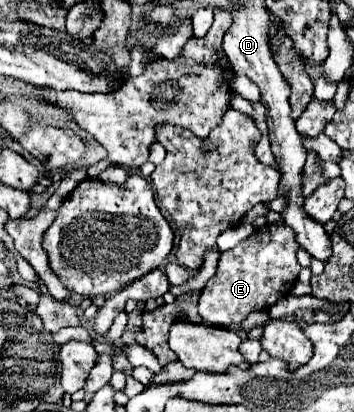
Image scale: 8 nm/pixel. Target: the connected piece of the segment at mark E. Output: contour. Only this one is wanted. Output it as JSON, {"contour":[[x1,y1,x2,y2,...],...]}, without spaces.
{"contour":[[267,223,255,229,237,247,223,251,217,273,199,293,197,307,203,323,219,327,235,325,241,323,251,311,267,309,267,305,271,307,279,299,287,297,301,271,301,265,297,263,297,249,299,243,287,225]]}

